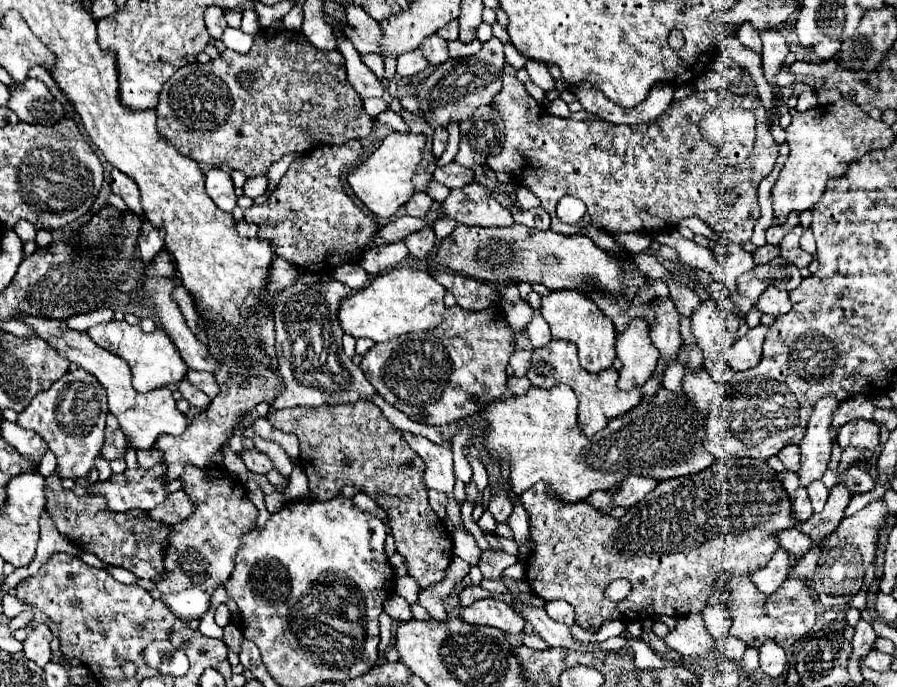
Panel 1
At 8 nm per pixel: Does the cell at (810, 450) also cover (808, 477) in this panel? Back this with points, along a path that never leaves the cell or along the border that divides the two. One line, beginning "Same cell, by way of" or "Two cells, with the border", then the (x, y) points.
Same cell, by way of (808, 464)

